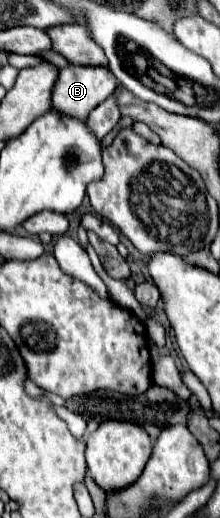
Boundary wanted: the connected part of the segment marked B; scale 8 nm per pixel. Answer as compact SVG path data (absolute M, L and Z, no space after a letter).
M69 65L59 71L51 103L55 111L85 121L91 109L113 93L115 85L117 81L107 67Z

